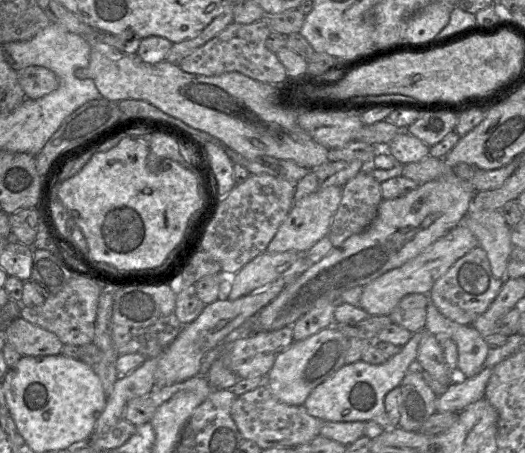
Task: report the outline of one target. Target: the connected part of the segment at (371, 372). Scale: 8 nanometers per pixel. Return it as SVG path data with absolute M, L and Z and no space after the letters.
M426 329L412 334L411 339L400 351L383 364L373 365L361 360L343 365L333 375L315 387L306 398L303 406L309 415L321 421L368 422L374 421L383 431L393 430L384 406L386 394L400 386L406 373L416 364L418 347Z

